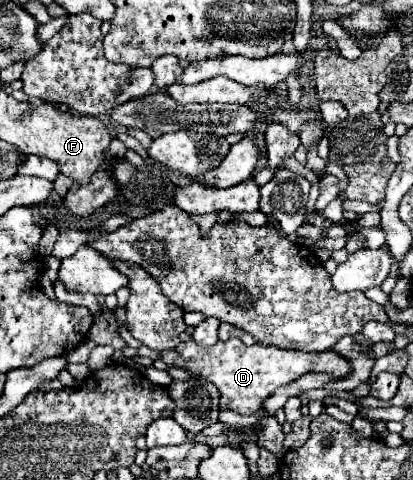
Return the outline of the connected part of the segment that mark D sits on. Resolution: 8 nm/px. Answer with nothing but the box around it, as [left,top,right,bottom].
[175,338,351,414]

